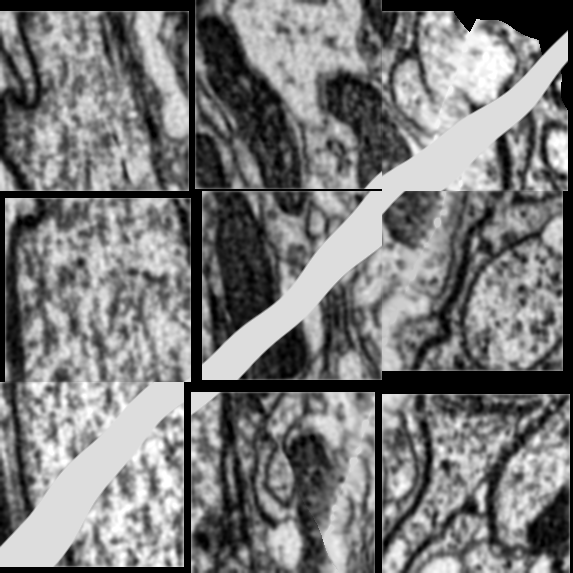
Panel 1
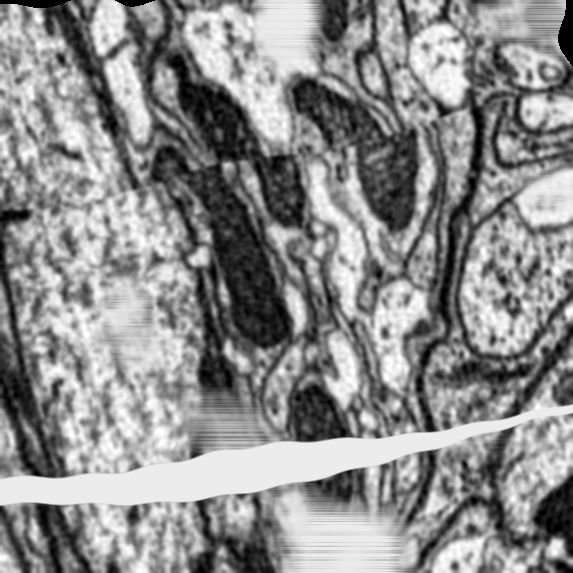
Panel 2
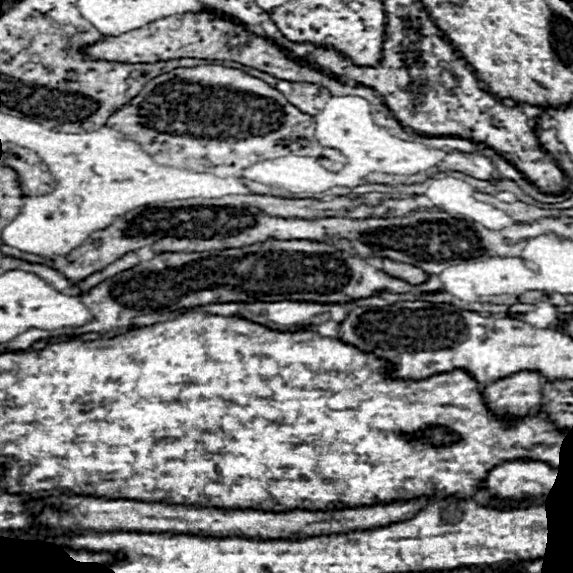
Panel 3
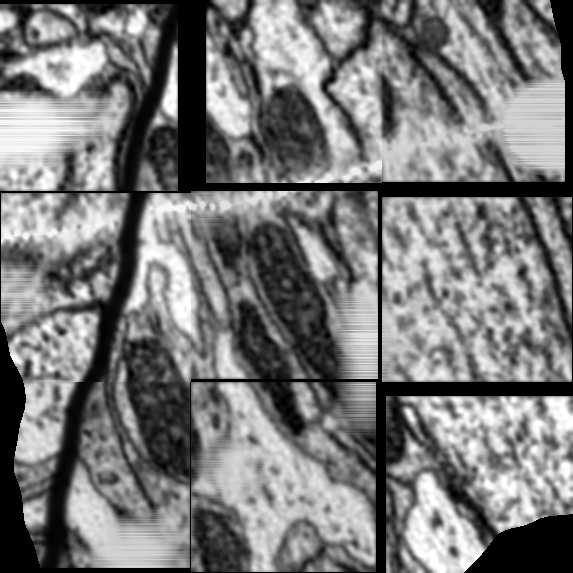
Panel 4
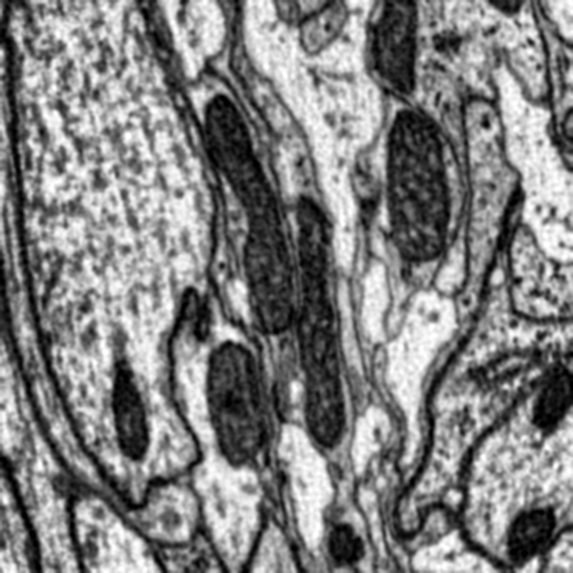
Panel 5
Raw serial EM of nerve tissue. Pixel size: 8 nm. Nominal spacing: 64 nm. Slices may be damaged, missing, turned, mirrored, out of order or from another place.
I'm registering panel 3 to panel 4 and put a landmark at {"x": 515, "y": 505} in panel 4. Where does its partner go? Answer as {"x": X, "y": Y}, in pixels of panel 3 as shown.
{"x": 15, "y": 383}

